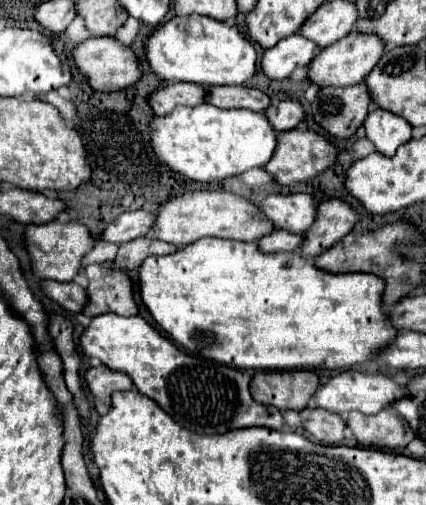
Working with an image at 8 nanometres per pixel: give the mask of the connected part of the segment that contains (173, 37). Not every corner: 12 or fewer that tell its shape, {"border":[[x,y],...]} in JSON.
{"border":[[174,16],[144,42],[164,82],[244,84],[256,50],[236,26]]}

